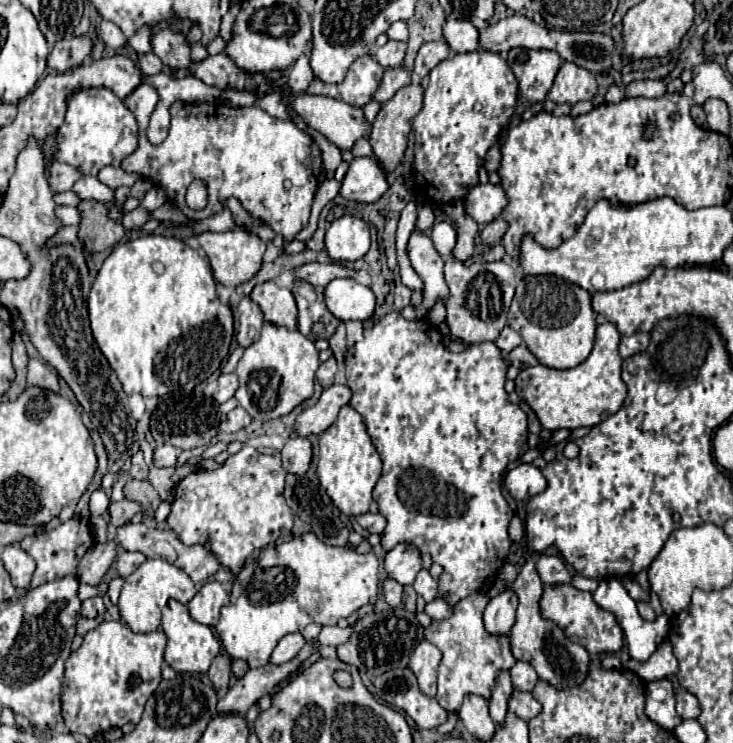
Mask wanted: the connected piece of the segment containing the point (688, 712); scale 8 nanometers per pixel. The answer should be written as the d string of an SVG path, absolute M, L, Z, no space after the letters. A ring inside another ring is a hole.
M678 692L676 694L676 712L688 720L688 718L698 718L700 708L698 708L698 700L694 694L690 692Z

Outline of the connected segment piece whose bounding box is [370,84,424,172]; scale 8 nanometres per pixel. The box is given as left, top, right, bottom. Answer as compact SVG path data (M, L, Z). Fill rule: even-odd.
M408 84L404 88L400 88L386 104L382 104L376 120L372 122L372 150L374 156L382 162L386 172L392 172L406 150L406 136L410 132L410 122L412 118L422 110L422 100L424 100L424 88L420 84Z

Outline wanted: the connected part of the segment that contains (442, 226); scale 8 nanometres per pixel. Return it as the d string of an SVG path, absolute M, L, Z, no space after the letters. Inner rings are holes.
M438 222L432 226L432 242L442 258L450 256L454 246L456 246L456 228L450 222Z

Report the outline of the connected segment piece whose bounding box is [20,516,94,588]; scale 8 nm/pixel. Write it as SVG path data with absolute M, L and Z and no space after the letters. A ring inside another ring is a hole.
M72 516L68 522L62 522L58 528L54 528L50 532L26 536L20 542L20 546L28 554L32 554L32 558L36 560L36 574L32 578L32 588L36 588L46 582L76 574L76 566L78 566L80 558L86 554L88 548L94 546L94 528L88 520L80 520L78 516Z

